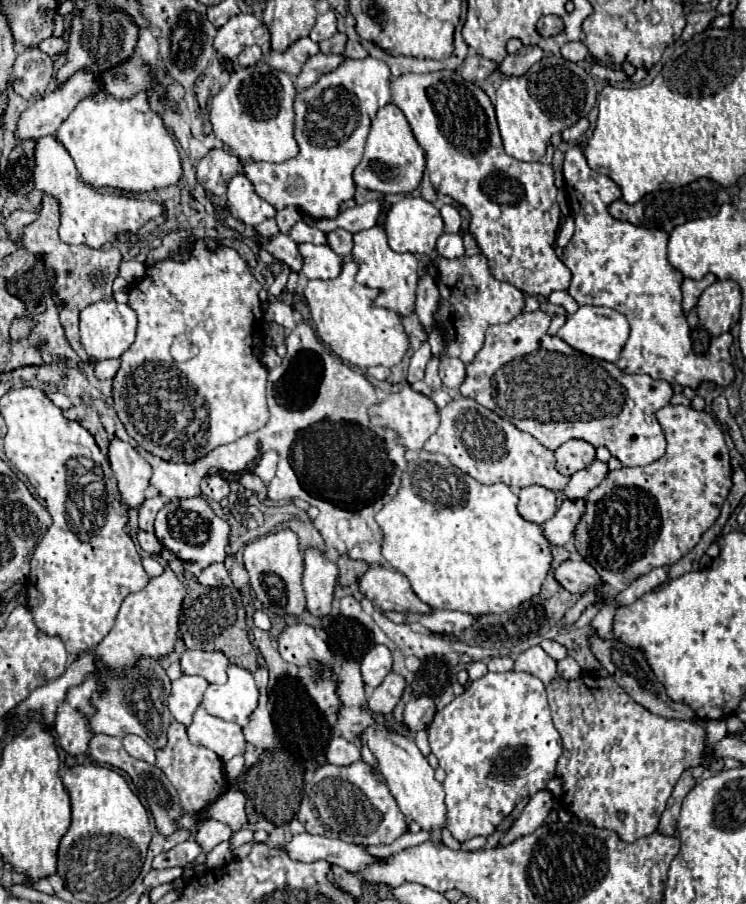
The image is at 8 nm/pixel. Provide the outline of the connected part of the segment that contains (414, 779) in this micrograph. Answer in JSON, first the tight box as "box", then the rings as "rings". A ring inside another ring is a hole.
{"box":[364,723,446,833],"rings":[[[374,723],[364,731],[364,743],[374,751],[380,773],[386,779],[386,785],[396,799],[400,811],[408,821],[416,821],[422,831],[438,833],[446,827],[446,805],[444,805],[444,789],[434,779],[434,769],[428,765],[426,757],[420,753],[416,743],[400,733],[390,733],[384,723]]]}

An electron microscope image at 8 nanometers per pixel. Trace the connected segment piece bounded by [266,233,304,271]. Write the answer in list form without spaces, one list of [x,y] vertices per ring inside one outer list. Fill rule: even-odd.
[[[276,235],[268,245],[268,251],[276,257],[276,259],[280,259],[280,261],[284,261],[292,271],[300,271],[302,269],[302,265],[304,265],[304,259],[302,259],[302,255],[300,255],[300,251],[298,251],[298,245],[288,237],[288,235]]]

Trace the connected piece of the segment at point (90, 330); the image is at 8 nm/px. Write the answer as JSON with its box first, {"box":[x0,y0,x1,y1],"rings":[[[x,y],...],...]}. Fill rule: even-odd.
{"box":[80,301,136,361],"rings":[[[98,301],[80,311],[80,341],[86,353],[94,361],[120,359],[120,355],[134,343],[136,337],[136,313],[128,305],[116,301]]]}

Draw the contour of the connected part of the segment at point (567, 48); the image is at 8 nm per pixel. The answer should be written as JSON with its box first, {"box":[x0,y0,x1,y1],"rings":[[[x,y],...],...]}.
{"box":[562,41,588,61],"rings":[[[572,41],[562,47],[562,57],[568,61],[582,61],[588,57],[588,47],[582,41]]]}

